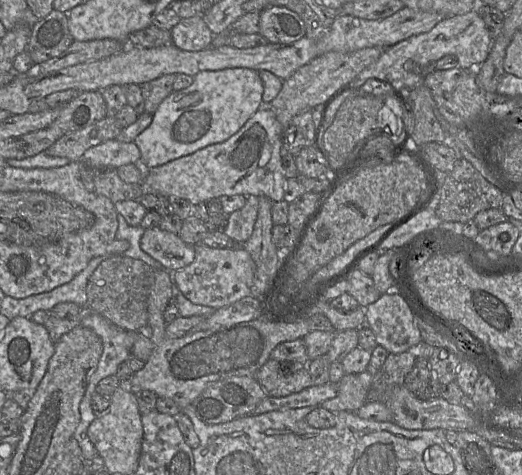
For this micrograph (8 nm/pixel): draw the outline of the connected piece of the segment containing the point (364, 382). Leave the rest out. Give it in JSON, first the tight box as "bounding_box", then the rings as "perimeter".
{"bounding_box":[317,370,372,413],"perimeter":[[[367,370],[356,374],[345,374],[337,383],[337,396],[323,401],[317,407],[322,407],[333,413],[339,411],[356,413],[366,402],[372,377]]]}

